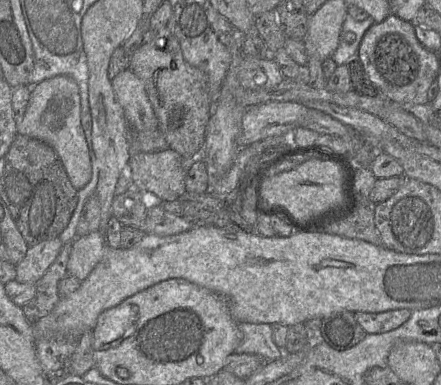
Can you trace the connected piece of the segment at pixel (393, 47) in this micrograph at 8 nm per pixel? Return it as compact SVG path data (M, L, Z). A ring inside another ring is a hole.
M387 34L377 43L375 65L381 76L395 86L412 83L418 74L418 59L408 42L398 34Z

